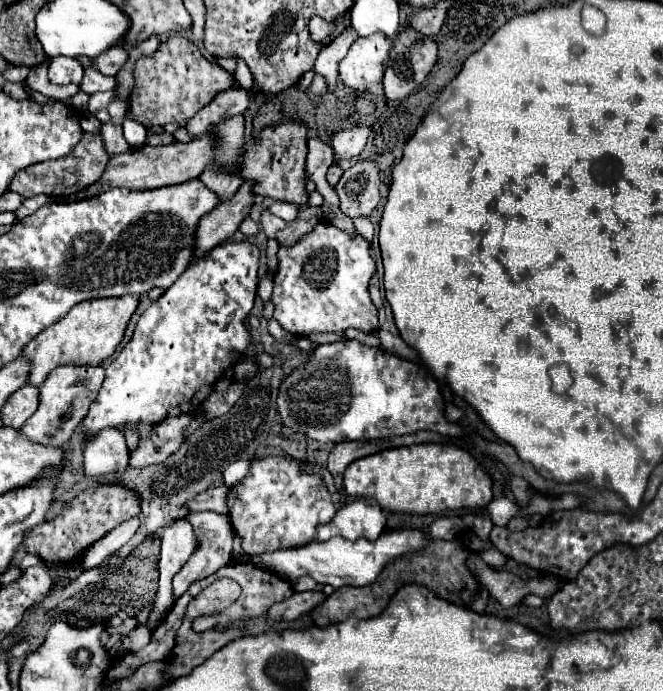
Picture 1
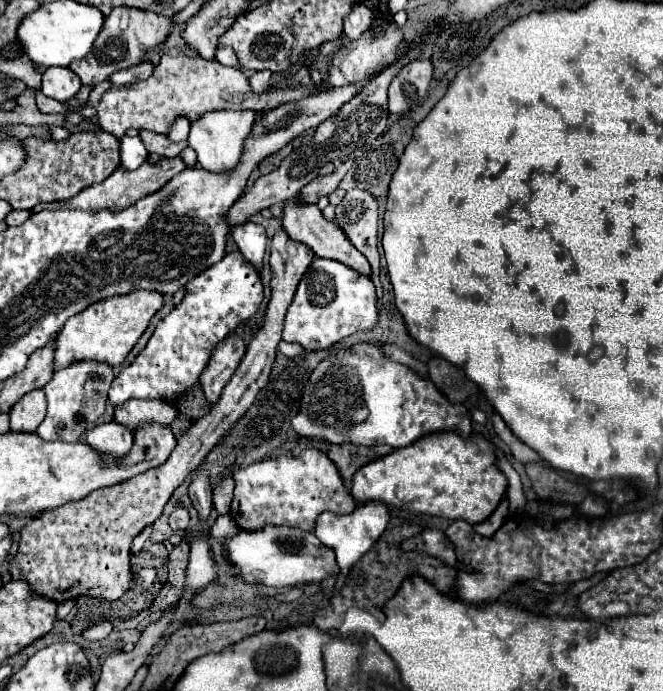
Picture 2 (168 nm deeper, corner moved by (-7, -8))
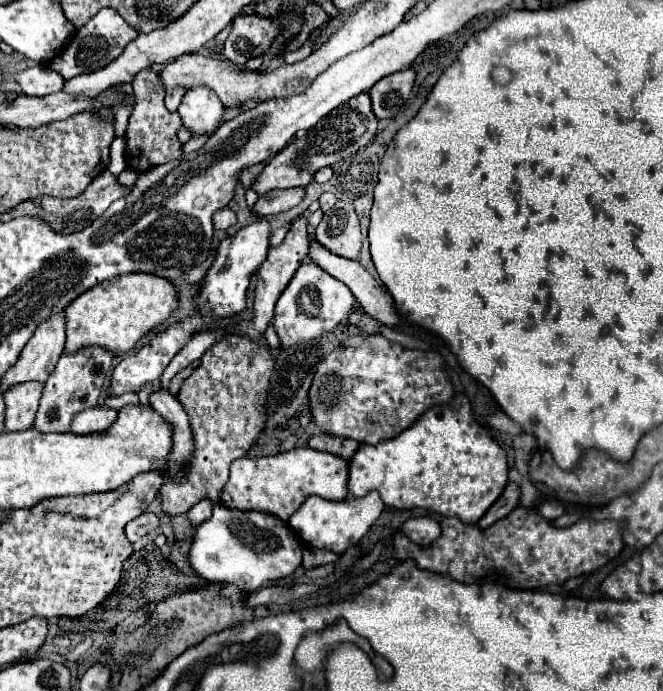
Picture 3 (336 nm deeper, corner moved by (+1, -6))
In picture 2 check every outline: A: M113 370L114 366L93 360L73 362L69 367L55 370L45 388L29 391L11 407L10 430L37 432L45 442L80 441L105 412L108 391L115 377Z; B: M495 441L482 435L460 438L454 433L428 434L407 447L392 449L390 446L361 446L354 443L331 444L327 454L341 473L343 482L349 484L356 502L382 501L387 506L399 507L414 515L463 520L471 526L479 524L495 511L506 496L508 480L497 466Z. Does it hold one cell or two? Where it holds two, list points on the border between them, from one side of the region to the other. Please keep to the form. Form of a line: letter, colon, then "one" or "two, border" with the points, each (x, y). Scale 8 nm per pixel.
A: two, border (43, 389), (46, 409), (44, 419), (38, 425), (36, 431)
B: two, border (393, 449), (361, 466), (352, 475), (351, 481), (348, 483)

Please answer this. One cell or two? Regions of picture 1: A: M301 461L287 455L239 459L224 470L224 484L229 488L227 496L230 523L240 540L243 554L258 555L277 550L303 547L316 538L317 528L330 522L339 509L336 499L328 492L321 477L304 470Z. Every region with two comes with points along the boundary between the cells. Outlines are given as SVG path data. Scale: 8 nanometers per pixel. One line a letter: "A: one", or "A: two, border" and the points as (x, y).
A: two, border (253, 458), (248, 472), (229, 488)

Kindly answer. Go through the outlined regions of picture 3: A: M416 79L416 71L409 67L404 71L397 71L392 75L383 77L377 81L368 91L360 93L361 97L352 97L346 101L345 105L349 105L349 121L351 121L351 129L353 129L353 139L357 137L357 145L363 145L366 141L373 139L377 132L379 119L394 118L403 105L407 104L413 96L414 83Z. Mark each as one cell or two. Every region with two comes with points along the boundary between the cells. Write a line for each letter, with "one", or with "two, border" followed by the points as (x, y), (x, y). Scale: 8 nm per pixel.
A: two, border (368, 91), (372, 112), (378, 119)

